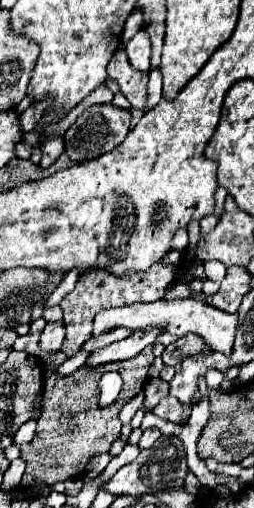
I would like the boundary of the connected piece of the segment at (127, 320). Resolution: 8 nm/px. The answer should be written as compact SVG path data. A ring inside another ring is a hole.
M175 299L175 301L153 301L153 303L131 303L125 307L113 307L113 309L103 309L95 315L93 321L93 335L91 337L99 337L103 333L109 333L111 329L117 327L127 327L131 331L137 329L151 329L151 327L159 327L161 333L169 333L175 337L181 337L185 333L197 333L205 339L205 343L221 353L229 353L233 347L233 335L235 335L235 325L237 325L237 315L233 313L223 313L217 307L211 307L203 301L197 299Z

